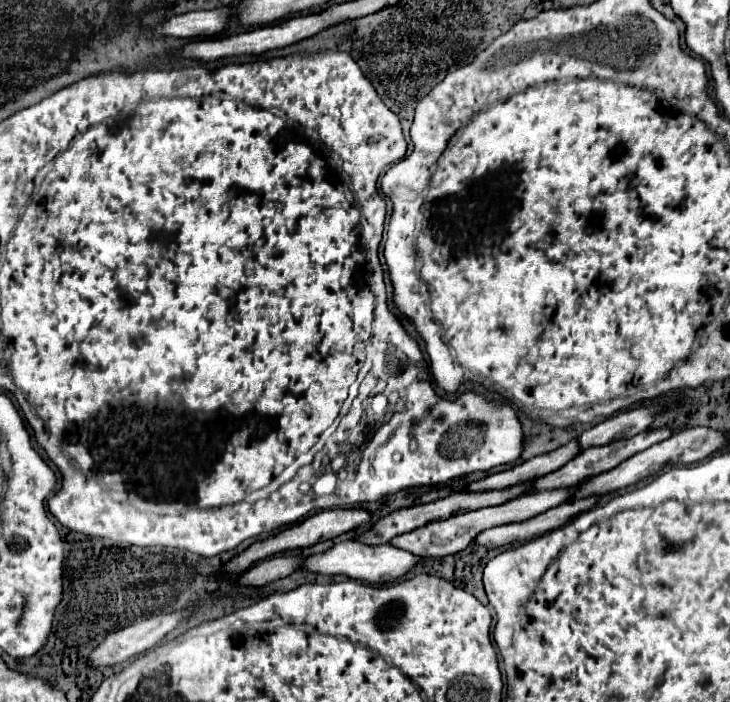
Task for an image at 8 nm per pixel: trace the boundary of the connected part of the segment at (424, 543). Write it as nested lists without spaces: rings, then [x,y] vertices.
[[[572,486],[572,488],[558,488],[558,490],[544,490],[544,492],[534,492],[534,494],[528,494],[528,496],[520,496],[520,498],[514,498],[506,504],[500,504],[500,506],[492,506],[492,508],[480,508],[480,510],[474,510],[474,512],[466,512],[466,514],[458,514],[458,516],[452,516],[448,520],[442,520],[442,522],[432,522],[428,526],[422,526],[422,528],[416,528],[412,532],[406,532],[402,536],[396,536],[390,540],[392,546],[396,548],[402,548],[402,550],[408,550],[416,556],[448,556],[448,554],[456,554],[460,550],[464,550],[466,546],[470,546],[476,536],[488,528],[494,528],[494,526],[504,526],[504,524],[512,524],[512,522],[522,522],[522,520],[528,520],[536,514],[542,514],[544,510],[548,508],[554,508],[558,504],[564,504],[568,502],[574,494],[576,494],[578,486]]]

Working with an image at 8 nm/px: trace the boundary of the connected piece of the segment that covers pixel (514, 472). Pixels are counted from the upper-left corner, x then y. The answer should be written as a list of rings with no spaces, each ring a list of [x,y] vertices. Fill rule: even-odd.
[[[572,440],[548,454],[542,454],[542,456],[536,456],[524,464],[518,464],[510,470],[504,470],[504,472],[498,472],[498,474],[492,474],[492,476],[486,476],[484,480],[478,480],[478,482],[472,482],[470,484],[470,490],[492,490],[492,488],[508,488],[508,486],[514,486],[514,484],[520,484],[520,482],[528,482],[528,480],[536,480],[540,476],[546,476],[548,472],[556,472],[560,470],[568,460],[576,458],[578,454],[582,452],[578,440]]]

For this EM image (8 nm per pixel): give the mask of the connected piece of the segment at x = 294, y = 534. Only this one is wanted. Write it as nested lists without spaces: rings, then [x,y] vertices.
[[[344,508],[344,510],[324,510],[324,512],[318,512],[314,516],[308,516],[302,524],[296,524],[264,542],[256,542],[252,544],[246,552],[242,552],[240,556],[236,556],[232,562],[226,564],[226,572],[232,572],[232,574],[238,574],[242,570],[246,570],[254,560],[262,560],[266,556],[274,556],[278,552],[284,552],[284,550],[292,550],[292,548],[304,548],[304,546],[312,546],[316,542],[322,542],[322,540],[328,540],[328,538],[336,538],[344,532],[350,532],[366,522],[372,520],[372,512],[364,510],[364,508]]]

